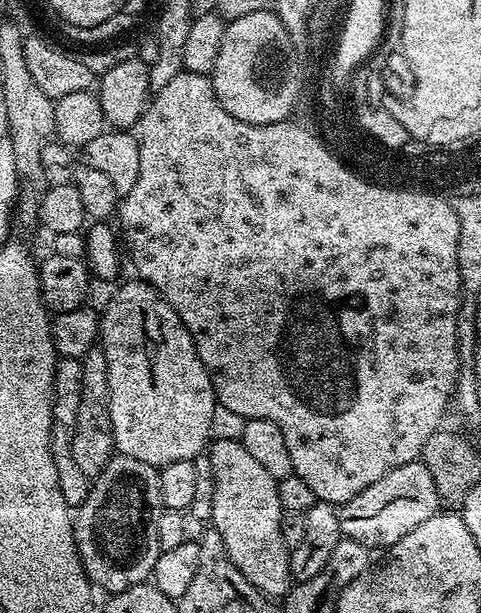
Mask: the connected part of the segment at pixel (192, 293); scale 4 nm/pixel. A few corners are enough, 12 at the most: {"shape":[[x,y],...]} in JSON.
{"shape":[[155,89],[118,204],[337,506],[460,375],[458,216]]}

